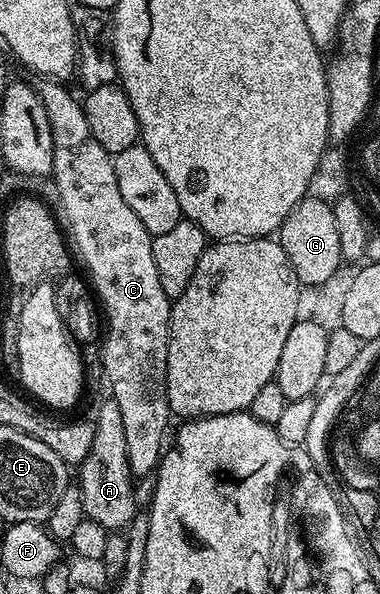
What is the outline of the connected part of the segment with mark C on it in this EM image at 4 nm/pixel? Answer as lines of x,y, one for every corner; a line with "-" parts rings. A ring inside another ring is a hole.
51,79
41,80
38,88
42,103
46,107
46,115
50,115
50,131
54,135
54,163
52,164
50,181
56,184
56,197
60,200
58,217
62,222
63,232
66,234
67,243
74,254
75,260
77,262
80,260
84,264
84,269
88,272
88,277
92,280
93,287
96,288
97,294
95,293
95,296
98,298
99,304
101,306
104,304
104,309
108,312
108,338
104,341
104,373
108,376
109,387
112,388
110,397
118,403
118,407
122,411
123,434
126,435
126,455
129,457
132,476
136,479
141,479
147,473
155,474
157,472
161,456
166,448
164,436
168,433
168,417
171,418
173,416
173,411
168,405
168,396
166,395
168,328
172,318
172,301
166,295
166,291
162,291
162,282
158,280
158,267
154,267
153,238
146,231
146,227
142,227
142,219
138,219
138,215
134,215
134,211
130,211
126,199
122,199
122,191
118,191
118,178
114,176
113,154
108,153
106,147
102,147
102,143
98,143
98,139
94,139
94,131
90,131
90,123
86,123
83,104
78,100
78,97
76,101
75,95
68,90
69,86
67,84
59,81

